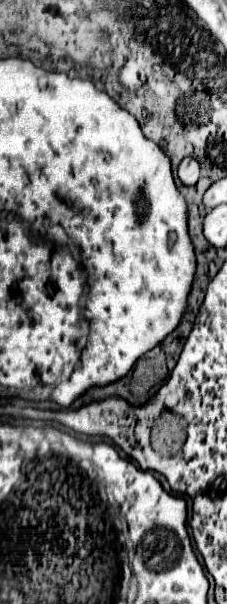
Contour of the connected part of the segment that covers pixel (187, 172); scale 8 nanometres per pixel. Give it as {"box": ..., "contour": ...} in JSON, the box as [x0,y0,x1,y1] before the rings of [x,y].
{"box":[177,157,199,185],"contour":[[[185,157],[177,169],[177,175],[183,185],[195,185],[199,179],[199,161],[193,157]]]}

